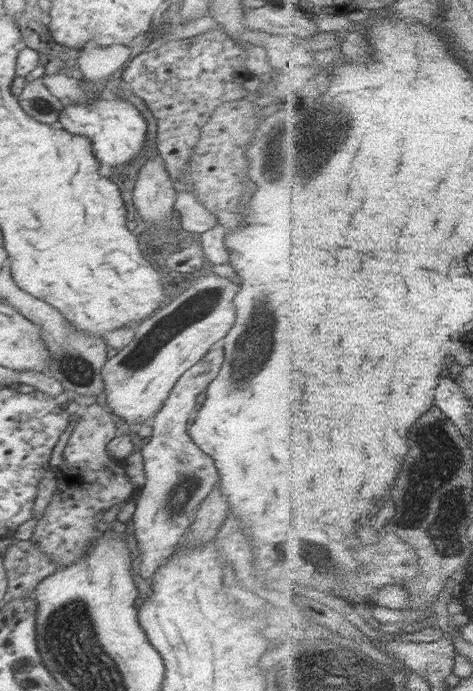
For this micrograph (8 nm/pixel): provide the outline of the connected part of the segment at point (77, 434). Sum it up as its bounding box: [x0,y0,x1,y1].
[29,402,136,571]

